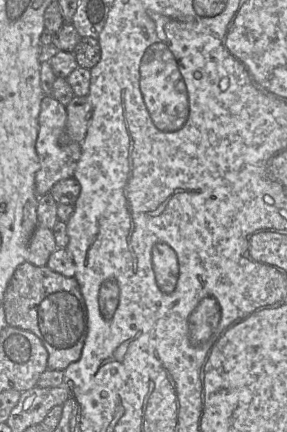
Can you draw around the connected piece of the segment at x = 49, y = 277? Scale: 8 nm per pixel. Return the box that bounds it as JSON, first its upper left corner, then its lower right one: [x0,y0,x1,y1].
[2,261,87,371]

